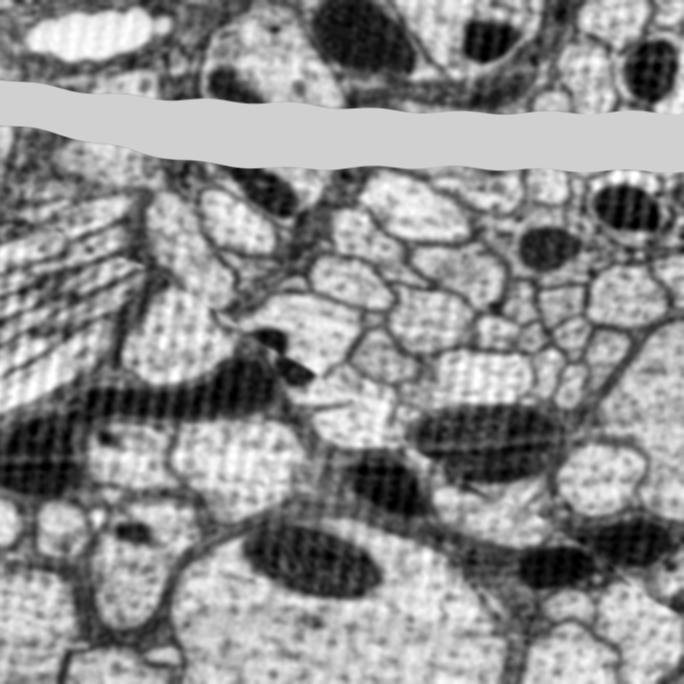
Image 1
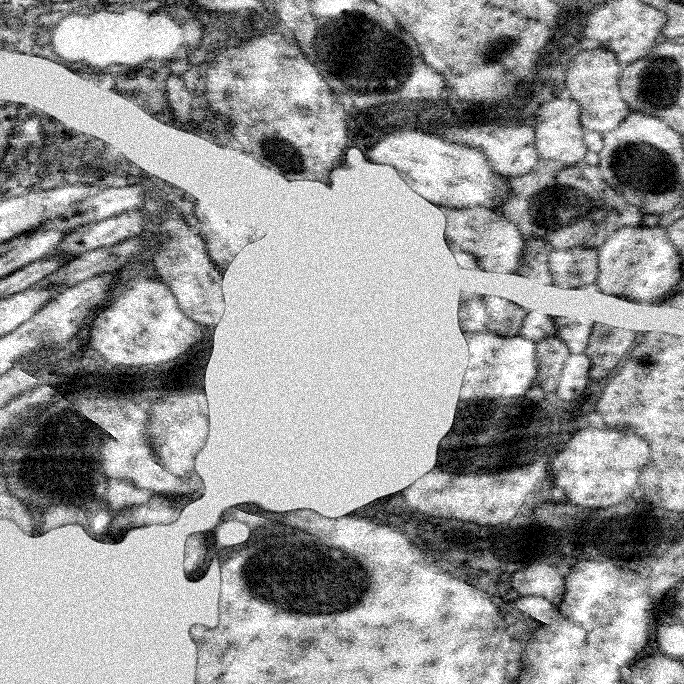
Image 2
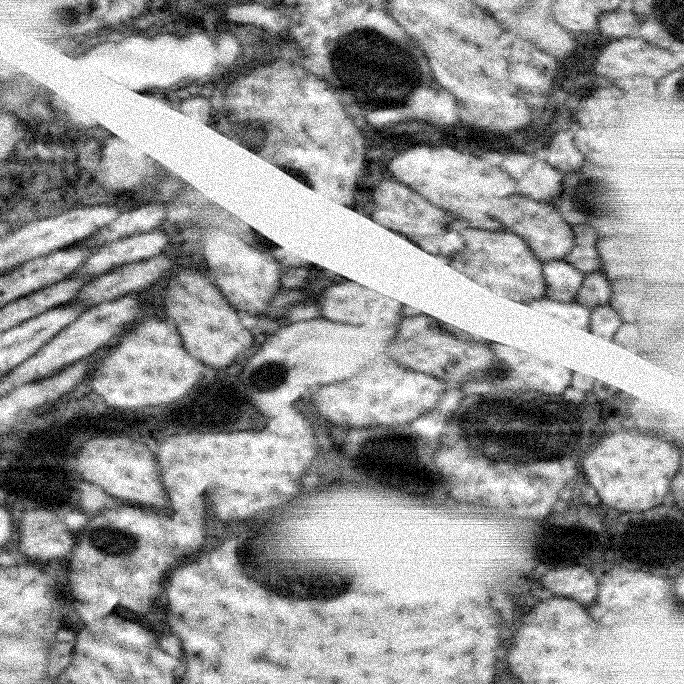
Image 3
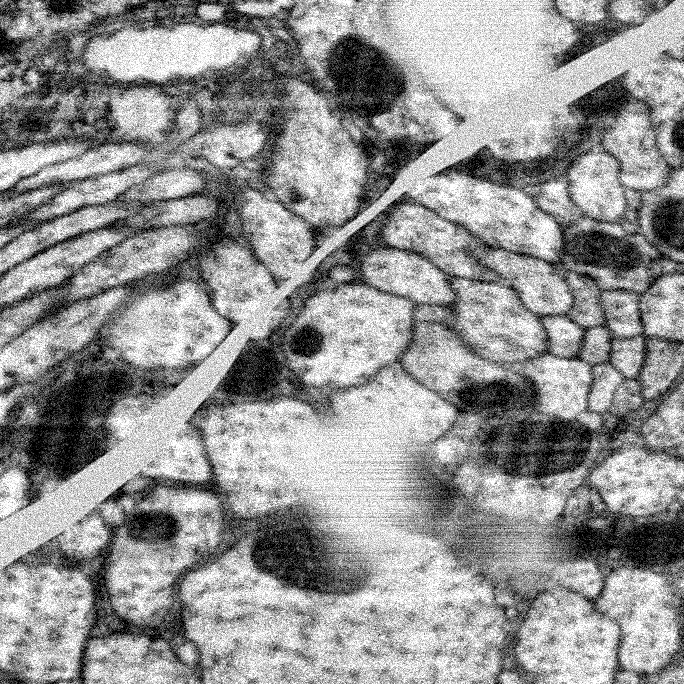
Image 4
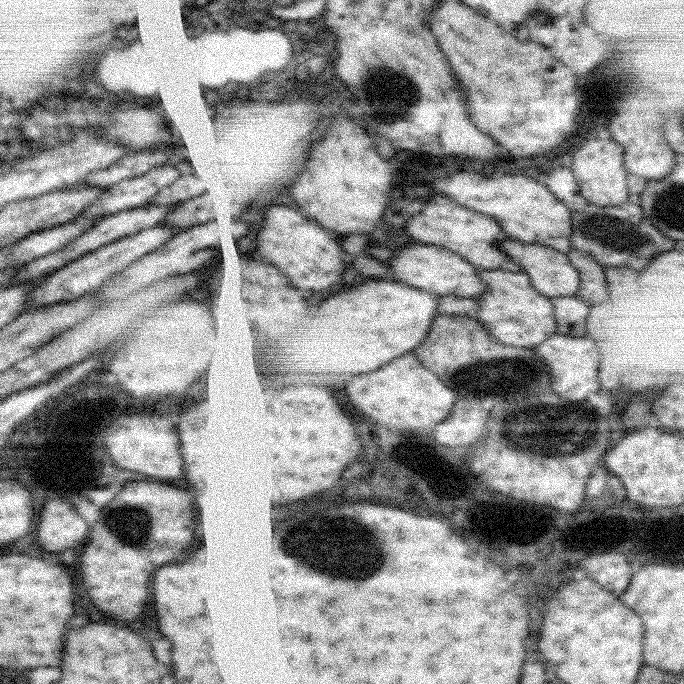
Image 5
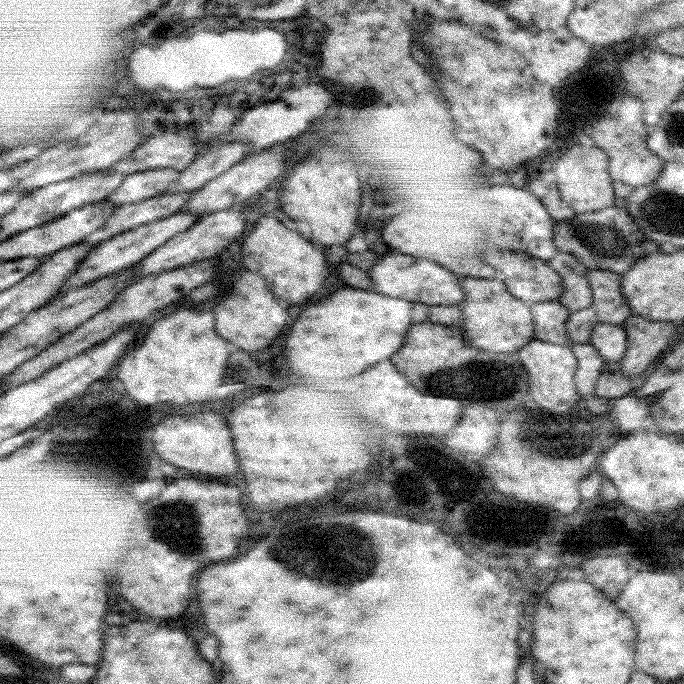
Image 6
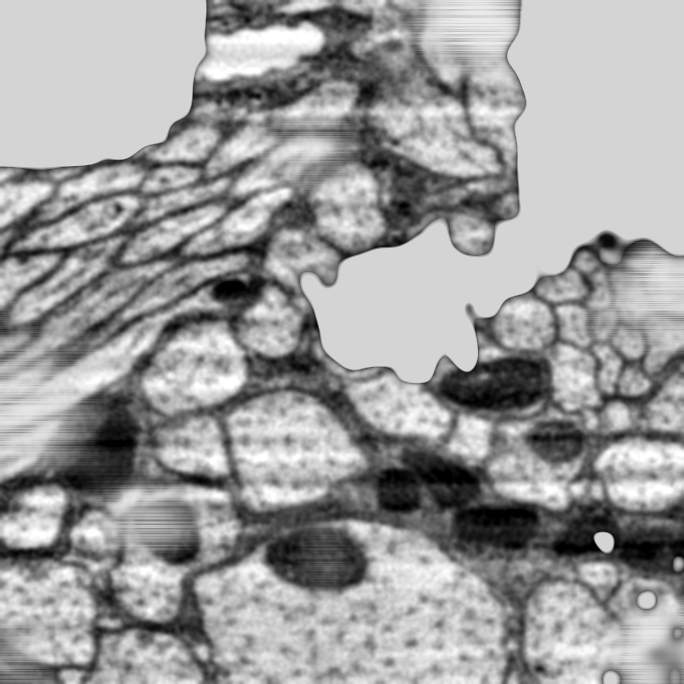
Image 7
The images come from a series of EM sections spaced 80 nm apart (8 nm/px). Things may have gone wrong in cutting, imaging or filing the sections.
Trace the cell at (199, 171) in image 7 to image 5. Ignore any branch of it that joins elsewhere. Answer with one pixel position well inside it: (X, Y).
(130, 195)

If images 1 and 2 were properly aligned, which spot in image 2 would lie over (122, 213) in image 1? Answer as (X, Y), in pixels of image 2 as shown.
(114, 211)

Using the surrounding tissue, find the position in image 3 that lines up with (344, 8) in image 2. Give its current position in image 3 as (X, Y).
(357, 20)

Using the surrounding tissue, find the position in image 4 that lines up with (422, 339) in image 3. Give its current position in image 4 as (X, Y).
(427, 348)

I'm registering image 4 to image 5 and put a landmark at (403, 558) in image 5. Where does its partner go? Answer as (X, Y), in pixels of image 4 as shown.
(391, 576)

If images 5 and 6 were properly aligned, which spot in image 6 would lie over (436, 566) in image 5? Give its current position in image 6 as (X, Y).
(428, 569)

